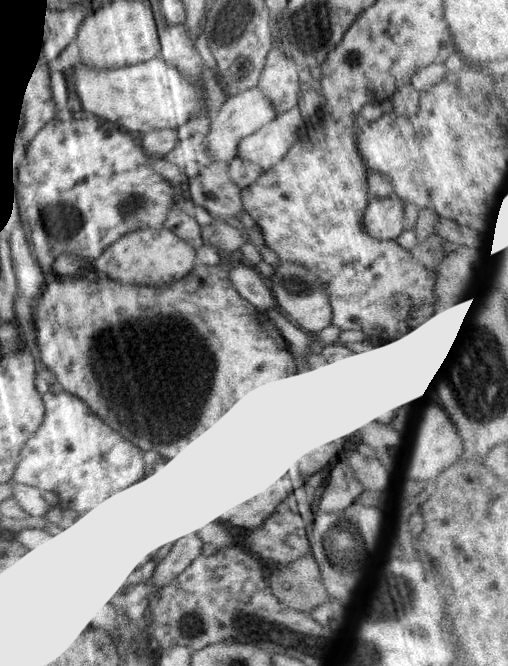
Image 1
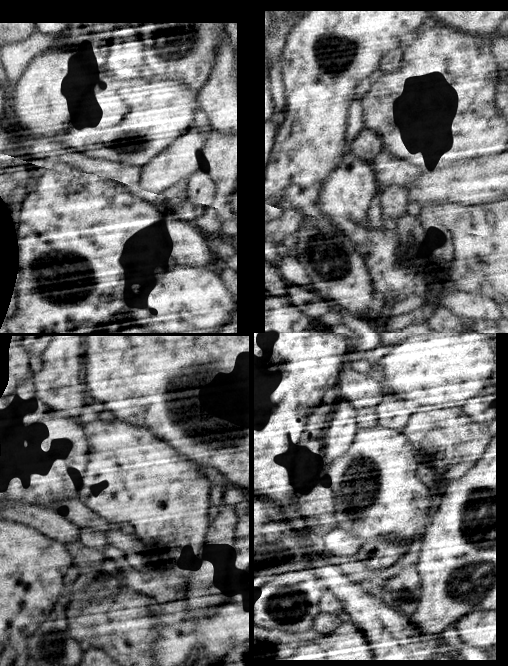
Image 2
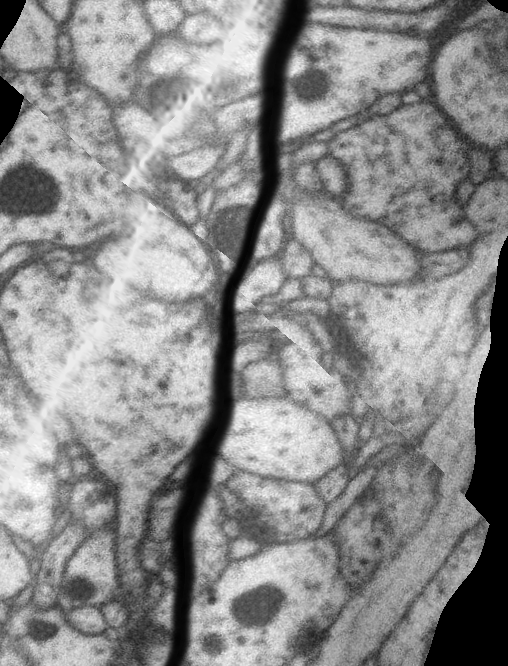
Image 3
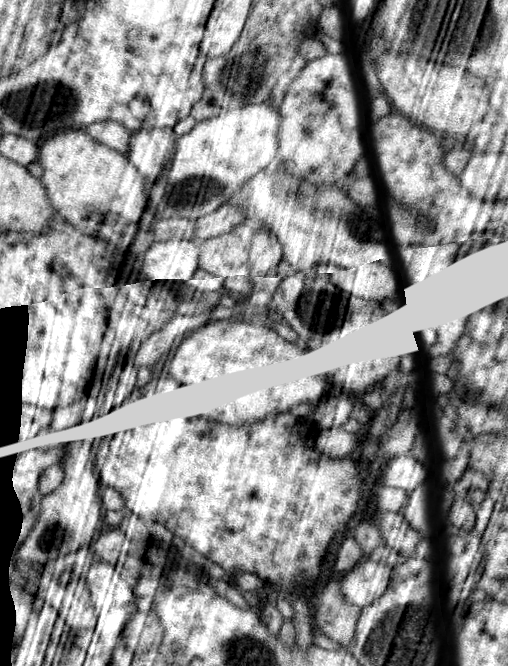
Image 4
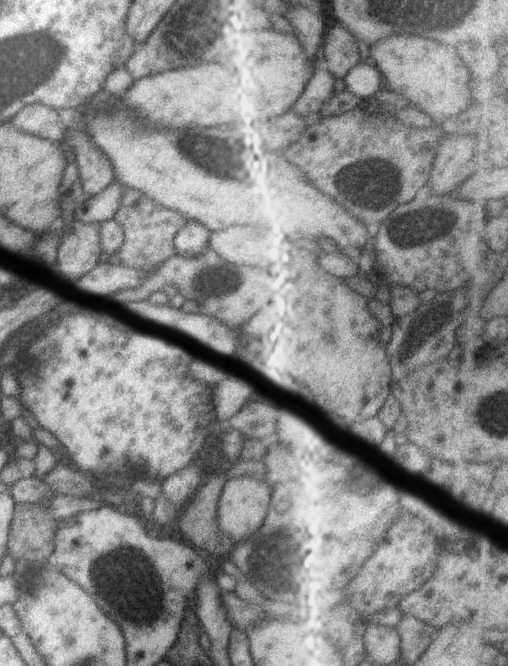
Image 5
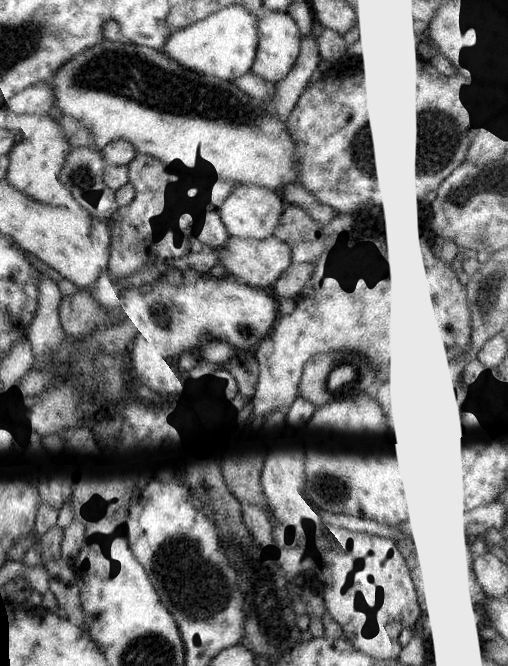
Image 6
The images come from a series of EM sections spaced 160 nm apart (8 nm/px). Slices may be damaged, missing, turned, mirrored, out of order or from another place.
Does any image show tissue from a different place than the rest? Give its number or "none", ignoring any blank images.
none

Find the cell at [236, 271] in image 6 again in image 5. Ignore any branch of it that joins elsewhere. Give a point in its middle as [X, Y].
[235, 294]

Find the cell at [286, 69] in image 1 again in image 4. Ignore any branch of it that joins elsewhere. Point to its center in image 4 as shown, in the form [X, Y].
[265, 254]

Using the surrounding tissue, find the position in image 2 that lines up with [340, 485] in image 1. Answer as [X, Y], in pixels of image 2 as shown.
[346, 402]

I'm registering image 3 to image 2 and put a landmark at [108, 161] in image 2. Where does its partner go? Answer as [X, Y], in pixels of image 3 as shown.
[136, 100]

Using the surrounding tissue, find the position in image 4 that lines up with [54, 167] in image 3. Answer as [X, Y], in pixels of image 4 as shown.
[51, 286]

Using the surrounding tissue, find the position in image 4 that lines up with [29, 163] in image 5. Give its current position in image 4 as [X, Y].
[92, 183]

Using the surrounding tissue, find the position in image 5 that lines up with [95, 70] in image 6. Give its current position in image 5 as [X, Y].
[79, 106]

